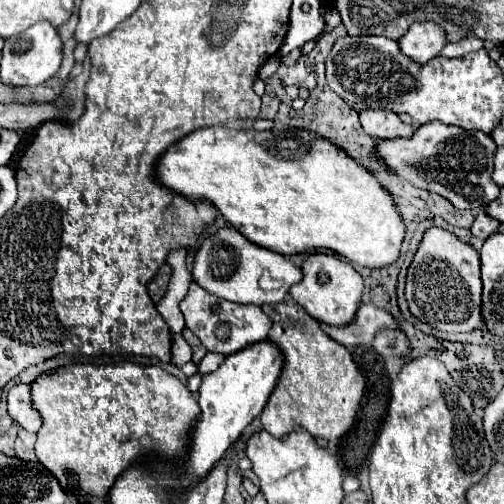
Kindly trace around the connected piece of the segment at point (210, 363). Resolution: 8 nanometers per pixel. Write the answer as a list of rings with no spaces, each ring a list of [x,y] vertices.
[[[207,353],[203,359],[201,359],[201,363],[199,363],[199,373],[201,375],[207,375],[207,373],[211,373],[211,371],[215,371],[221,363],[223,363],[223,355],[217,355],[217,353]]]

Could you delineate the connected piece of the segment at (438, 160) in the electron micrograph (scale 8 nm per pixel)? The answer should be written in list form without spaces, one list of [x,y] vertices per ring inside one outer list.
[[[427,123],[409,139],[397,137],[377,141],[375,155],[383,159],[391,173],[409,181],[413,187],[441,195],[457,209],[477,209],[489,205],[499,195],[499,185],[491,181],[495,149],[497,145],[493,137],[483,131],[465,131],[445,123]]]

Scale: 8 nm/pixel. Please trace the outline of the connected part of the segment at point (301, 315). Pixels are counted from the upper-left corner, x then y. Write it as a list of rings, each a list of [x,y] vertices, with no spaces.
[[[283,301],[275,305],[263,305],[261,309],[273,321],[267,339],[279,343],[285,353],[279,387],[275,387],[271,403],[267,403],[263,415],[259,417],[263,429],[283,439],[301,427],[313,439],[321,437],[339,445],[343,437],[353,429],[365,393],[365,379],[355,365],[349,349],[327,337],[319,329],[319,323],[311,319],[297,303]]]

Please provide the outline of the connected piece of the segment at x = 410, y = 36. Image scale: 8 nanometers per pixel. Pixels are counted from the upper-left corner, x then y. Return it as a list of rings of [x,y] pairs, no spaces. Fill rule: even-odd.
[[[413,23],[413,27],[399,39],[399,47],[415,63],[427,63],[437,57],[447,45],[445,29],[437,23]]]

